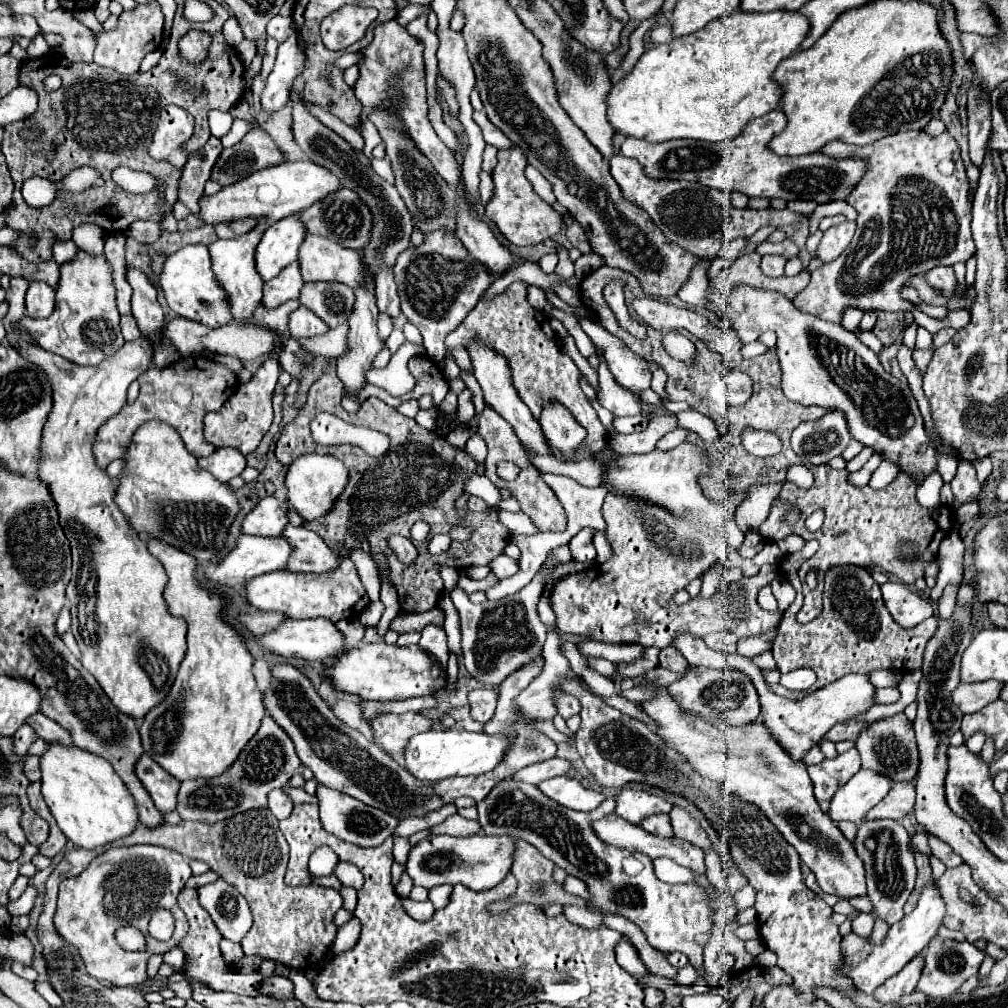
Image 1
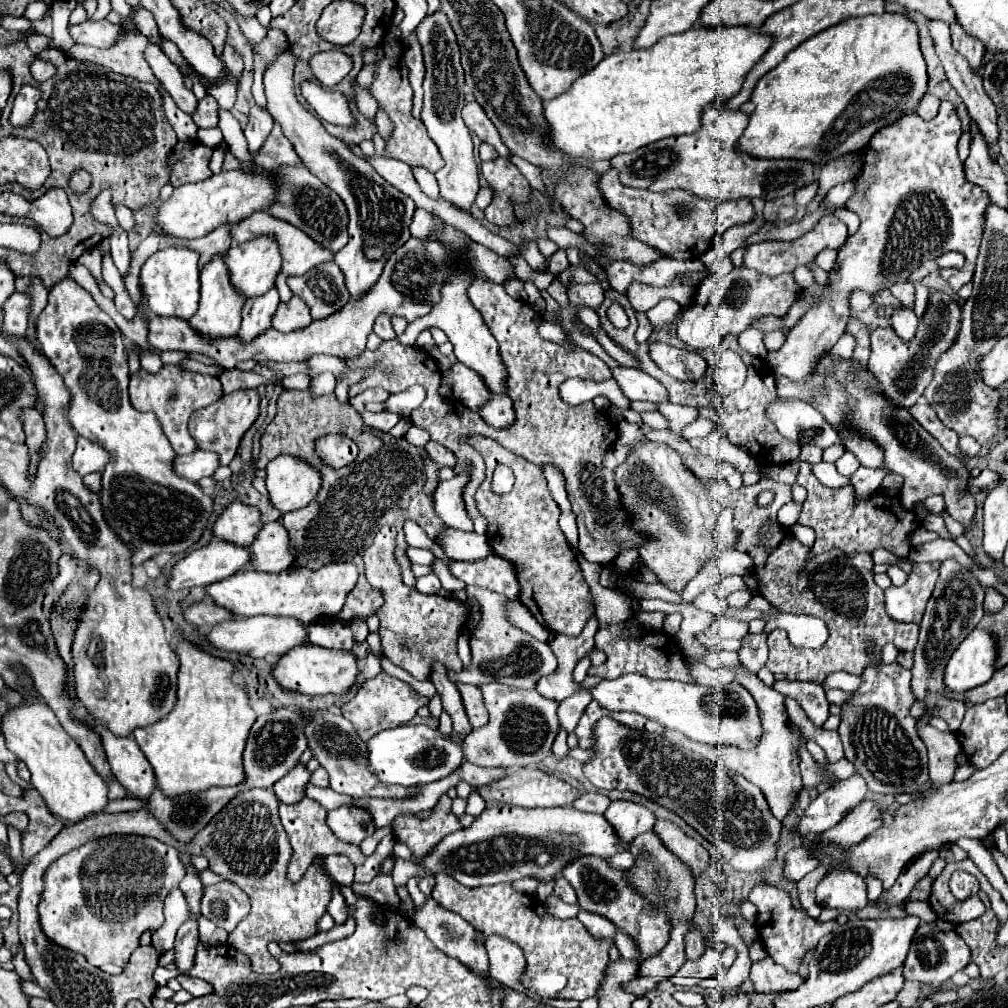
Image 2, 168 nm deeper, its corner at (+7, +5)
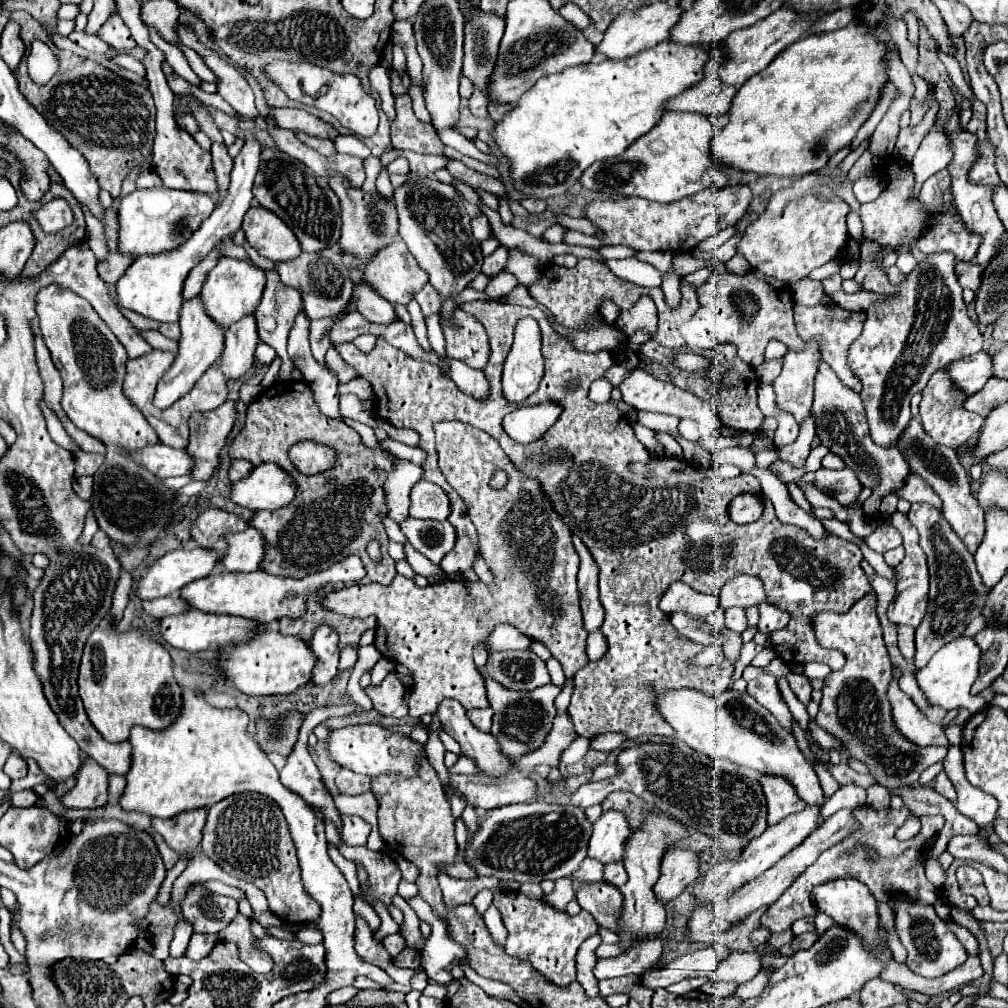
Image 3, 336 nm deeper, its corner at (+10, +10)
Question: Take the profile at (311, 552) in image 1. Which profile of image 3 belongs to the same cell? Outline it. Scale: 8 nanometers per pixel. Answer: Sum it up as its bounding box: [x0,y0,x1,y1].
[221,527,265,571]

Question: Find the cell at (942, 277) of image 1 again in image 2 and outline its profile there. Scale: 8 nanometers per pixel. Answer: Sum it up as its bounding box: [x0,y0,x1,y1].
[940,268,974,292]

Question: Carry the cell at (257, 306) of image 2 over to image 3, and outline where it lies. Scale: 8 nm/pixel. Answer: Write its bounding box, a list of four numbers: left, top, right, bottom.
[217,313,259,381]

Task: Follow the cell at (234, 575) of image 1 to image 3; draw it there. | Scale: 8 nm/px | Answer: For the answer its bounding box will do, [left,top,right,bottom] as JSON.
[137,547,221,599]

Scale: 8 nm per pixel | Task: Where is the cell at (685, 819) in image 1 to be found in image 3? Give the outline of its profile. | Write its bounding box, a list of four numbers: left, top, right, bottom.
[655,845,699,903]

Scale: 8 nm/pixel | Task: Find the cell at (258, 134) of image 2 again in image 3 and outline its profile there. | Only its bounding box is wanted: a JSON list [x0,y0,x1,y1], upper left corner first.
[117,131,261,321]

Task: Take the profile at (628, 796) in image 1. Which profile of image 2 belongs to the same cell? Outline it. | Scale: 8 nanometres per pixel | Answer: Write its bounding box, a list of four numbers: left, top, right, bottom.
[604,800,656,846]

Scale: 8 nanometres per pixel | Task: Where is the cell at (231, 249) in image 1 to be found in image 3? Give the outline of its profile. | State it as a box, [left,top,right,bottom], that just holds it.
[153,295,225,409]

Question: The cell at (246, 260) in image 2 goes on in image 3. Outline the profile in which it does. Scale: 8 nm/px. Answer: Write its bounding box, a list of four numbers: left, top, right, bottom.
[201,257,267,327]

